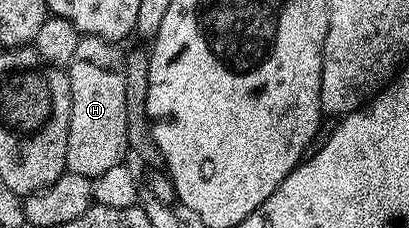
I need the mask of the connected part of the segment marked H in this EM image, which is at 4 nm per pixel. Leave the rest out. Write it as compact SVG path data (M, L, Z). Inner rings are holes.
M82 36L79 47L75 47L73 61L67 67L71 83L71 123L67 131L66 170L90 179L103 171L122 164L129 153L127 143L127 83L125 82L125 53L114 42L101 37Z

